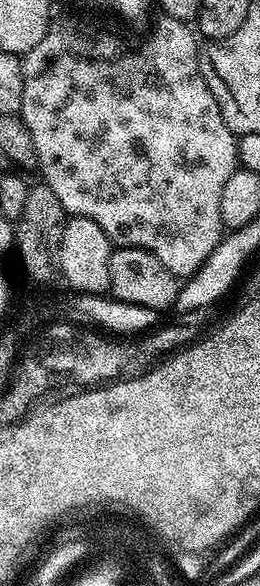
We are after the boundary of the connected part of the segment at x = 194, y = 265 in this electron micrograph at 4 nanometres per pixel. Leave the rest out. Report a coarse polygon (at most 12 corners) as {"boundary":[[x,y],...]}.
{"boundary":[[168,18],[68,20],[22,60],[69,217],[195,276],[238,137]]}

